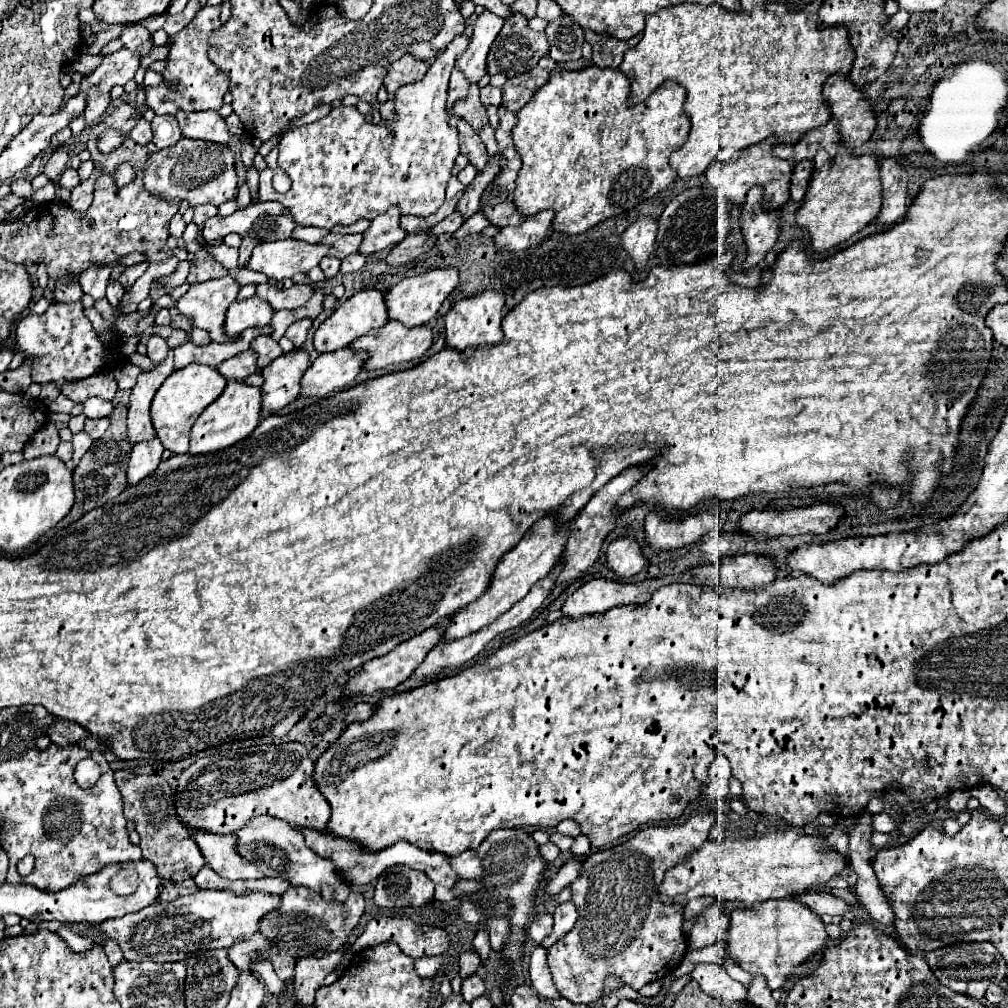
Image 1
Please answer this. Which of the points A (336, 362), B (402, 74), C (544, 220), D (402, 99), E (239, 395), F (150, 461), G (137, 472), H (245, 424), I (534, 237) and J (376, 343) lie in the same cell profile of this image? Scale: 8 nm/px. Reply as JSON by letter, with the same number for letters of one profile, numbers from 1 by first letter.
{"A":1,"B":2,"C":3,"D":4,"E":5,"F":6,"G":6,"H":5,"I":3,"J":7}

